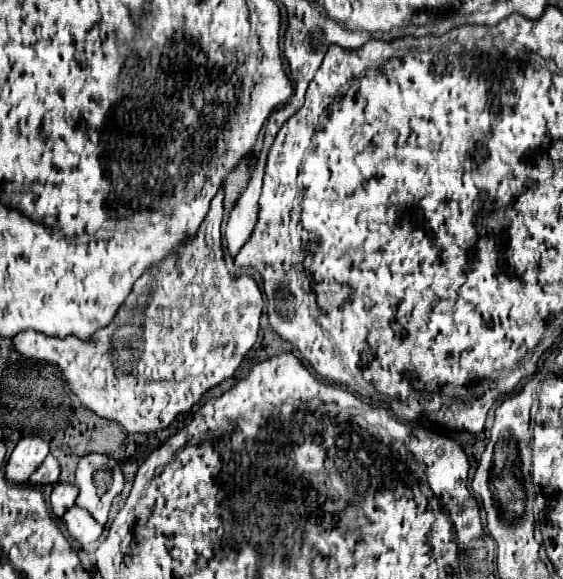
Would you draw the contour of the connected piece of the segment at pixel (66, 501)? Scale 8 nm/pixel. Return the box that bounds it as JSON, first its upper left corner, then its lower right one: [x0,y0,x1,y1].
[50,483,78,517]

